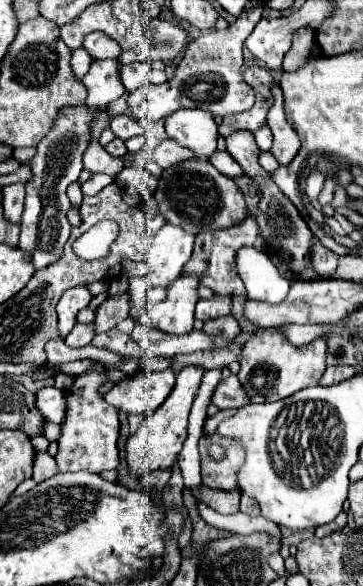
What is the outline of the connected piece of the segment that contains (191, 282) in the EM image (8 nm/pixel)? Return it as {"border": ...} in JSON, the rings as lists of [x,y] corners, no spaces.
{"border":[[[180,276],[168,286],[168,298],[150,310],[150,320],[144,326],[168,334],[186,334],[194,324],[194,306],[198,280],[196,276]]]}

